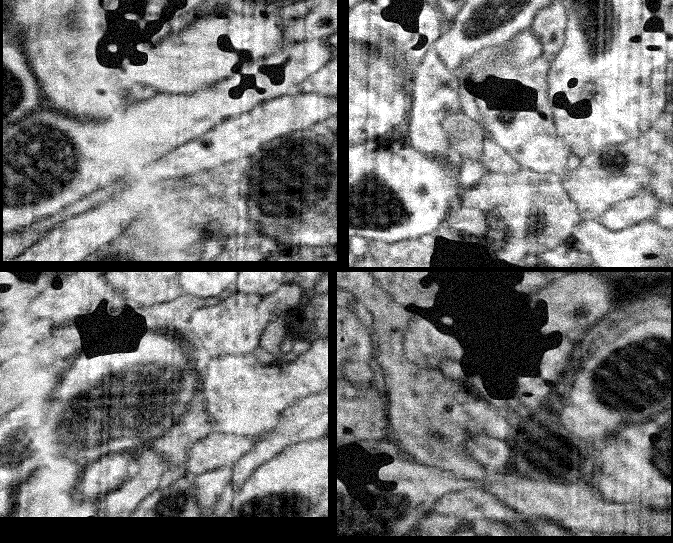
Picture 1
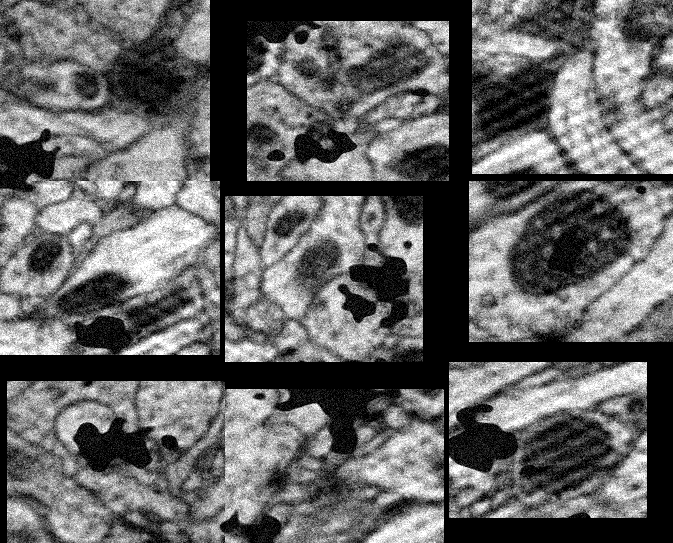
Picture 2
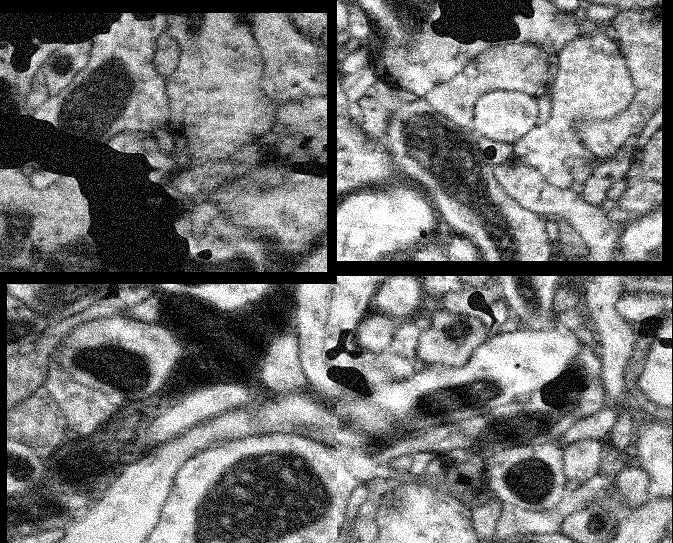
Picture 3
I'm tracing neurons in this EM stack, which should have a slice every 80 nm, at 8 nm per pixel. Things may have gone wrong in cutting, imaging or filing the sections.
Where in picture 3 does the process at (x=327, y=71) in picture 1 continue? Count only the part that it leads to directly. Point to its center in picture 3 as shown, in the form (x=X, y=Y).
(x=583, y=460)

